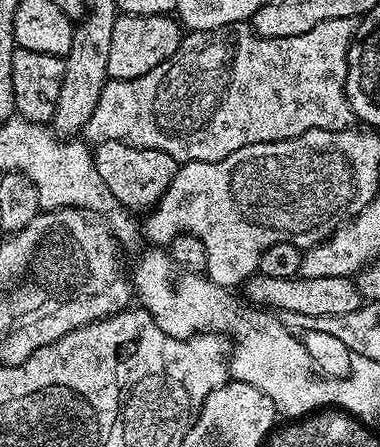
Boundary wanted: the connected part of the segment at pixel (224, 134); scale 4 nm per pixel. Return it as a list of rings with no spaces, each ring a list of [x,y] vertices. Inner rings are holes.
[[[331,18],[327,22],[319,22],[307,34],[295,34],[287,38],[263,38],[253,31],[248,23],[228,24],[225,28],[215,30],[203,30],[202,32],[190,31],[182,39],[179,50],[167,62],[155,66],[155,70],[147,70],[139,78],[130,80],[108,79],[103,86],[103,94],[99,94],[99,103],[95,106],[91,118],[87,118],[87,126],[83,133],[84,139],[90,145],[96,146],[104,140],[121,140],[124,144],[130,144],[136,148],[150,148],[171,154],[171,158],[181,164],[191,162],[219,162],[227,158],[235,150],[239,150],[248,144],[262,144],[272,140],[286,140],[295,138],[307,130],[322,128],[323,130],[343,130],[354,123],[355,117],[349,99],[345,93],[347,82],[347,62],[349,61],[349,47],[353,41],[353,35],[357,33],[358,21],[354,18]]]

